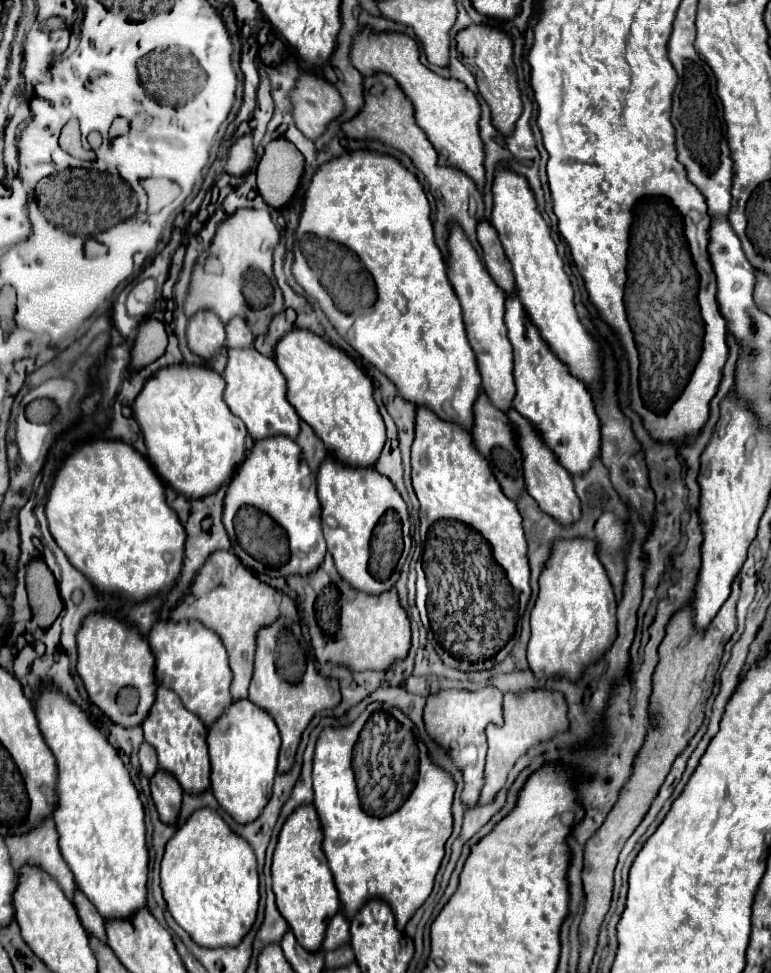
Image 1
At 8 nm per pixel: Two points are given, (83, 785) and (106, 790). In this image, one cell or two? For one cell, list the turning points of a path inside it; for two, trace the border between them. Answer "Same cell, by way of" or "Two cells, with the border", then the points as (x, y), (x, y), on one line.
Same cell, by way of (97, 782)

